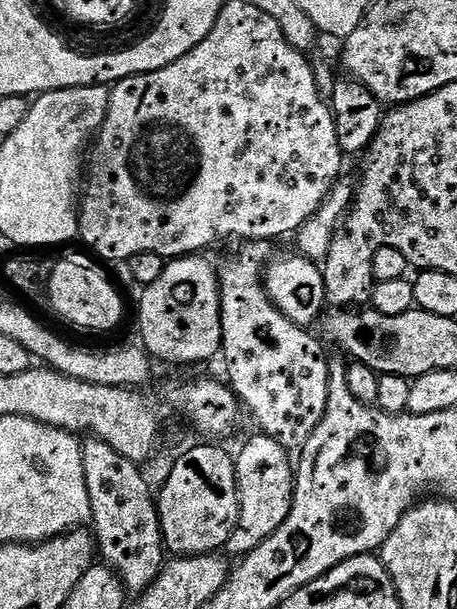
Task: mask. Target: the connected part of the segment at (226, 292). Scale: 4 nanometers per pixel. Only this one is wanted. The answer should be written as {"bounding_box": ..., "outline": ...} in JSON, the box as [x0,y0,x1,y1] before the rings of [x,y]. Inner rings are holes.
{"bounding_box":[217,258,330,452],"outline":[[[240,258],[221,262],[217,279],[221,285],[222,356],[229,374],[227,383],[241,405],[264,421],[259,430],[288,452],[303,451],[308,426],[293,418],[296,408],[311,392],[318,396],[329,391],[330,366],[318,340],[311,340],[301,325],[290,321],[266,296],[261,271]]]}

